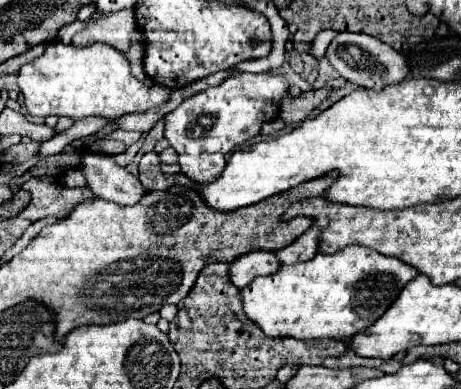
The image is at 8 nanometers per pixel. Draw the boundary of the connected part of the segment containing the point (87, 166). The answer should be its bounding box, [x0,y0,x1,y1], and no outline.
[83,154,147,206]

